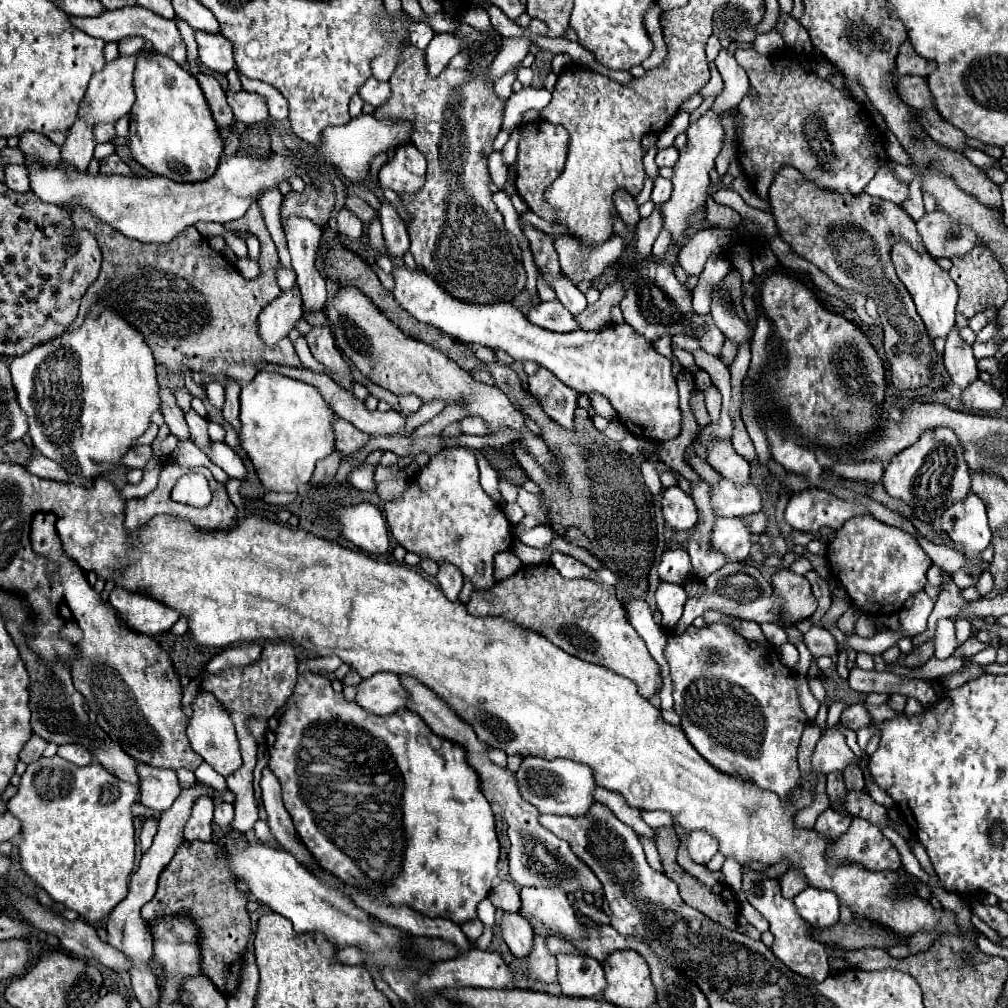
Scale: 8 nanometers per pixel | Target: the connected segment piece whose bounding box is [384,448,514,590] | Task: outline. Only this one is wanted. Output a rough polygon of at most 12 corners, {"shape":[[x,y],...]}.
{"shape":[[444,448],[386,502],[408,552],[478,590],[514,536],[474,454]]}

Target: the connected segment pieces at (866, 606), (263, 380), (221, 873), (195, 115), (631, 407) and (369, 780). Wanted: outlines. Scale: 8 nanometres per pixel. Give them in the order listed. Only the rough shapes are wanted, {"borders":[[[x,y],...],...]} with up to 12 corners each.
{"borders":[[[854,516],[828,548],[868,614],[900,612],[932,560],[918,540]],[[278,372],[242,386],[238,440],[268,492],[334,450],[332,408]],[[186,842],[142,908],[188,914],[202,974],[230,996],[250,940],[248,894],[214,842]],[[138,60],[134,160],[176,182],[214,176],[224,144],[196,78]],[[422,266],[394,296],[464,344],[610,400],[640,438],[680,434],[672,364],[630,324],[558,334],[470,304]],[[300,674],[268,720],[298,836],[456,924],[498,876],[460,744]]]}

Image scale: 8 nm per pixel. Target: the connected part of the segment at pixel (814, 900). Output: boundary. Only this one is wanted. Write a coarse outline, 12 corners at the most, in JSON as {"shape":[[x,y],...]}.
{"shape":[[810,886],[794,904],[812,928],[838,922],[834,892]]}

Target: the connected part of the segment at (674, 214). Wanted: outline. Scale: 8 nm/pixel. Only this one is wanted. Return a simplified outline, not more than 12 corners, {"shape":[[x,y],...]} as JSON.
{"shape":[[720,110],[686,132],[662,204],[664,228],[684,244],[688,216],[706,204],[708,172],[724,146]]}

